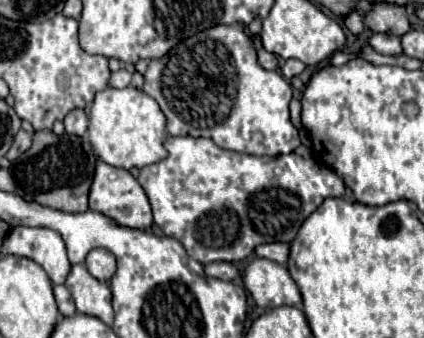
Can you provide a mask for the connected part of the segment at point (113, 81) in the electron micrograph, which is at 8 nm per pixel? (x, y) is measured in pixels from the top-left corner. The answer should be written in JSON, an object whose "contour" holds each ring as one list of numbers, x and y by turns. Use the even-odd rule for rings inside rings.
{"contour":[[121,68,121,70,117,70,117,72,111,72,109,84,111,84,113,88,125,88,125,86,129,86,129,82,131,82,131,74,129,74,125,68]]}

